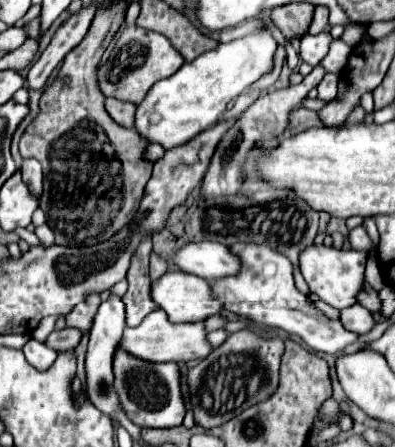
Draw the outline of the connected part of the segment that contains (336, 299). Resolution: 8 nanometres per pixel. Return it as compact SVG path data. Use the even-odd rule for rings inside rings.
M311 244L299 254L299 270L313 294L317 294L333 308L341 310L343 306L351 306L351 302L357 302L355 294L359 292L359 286L363 286L367 254L367 250L337 250L327 248L325 244Z

